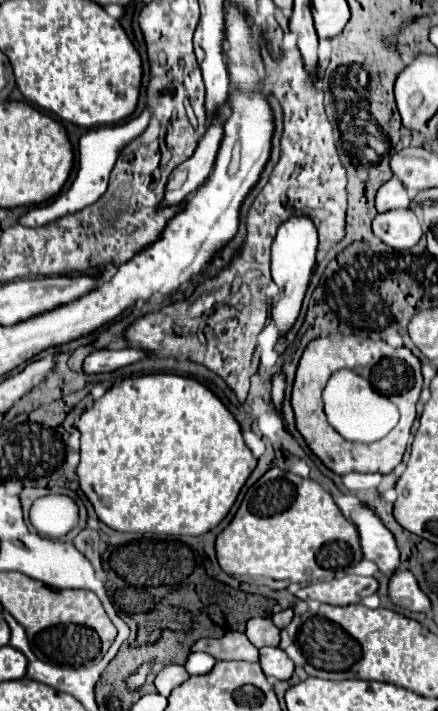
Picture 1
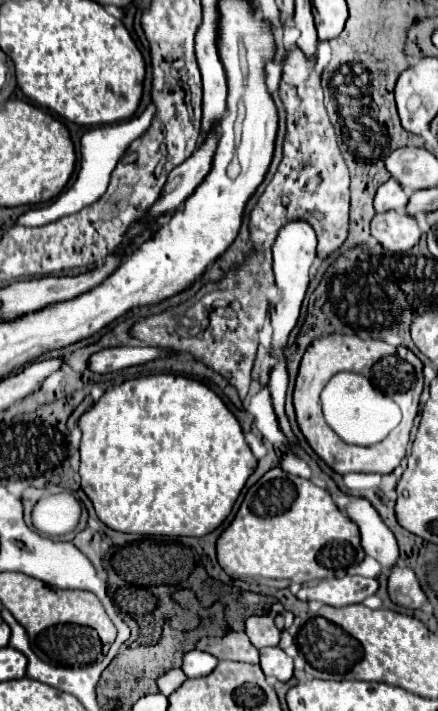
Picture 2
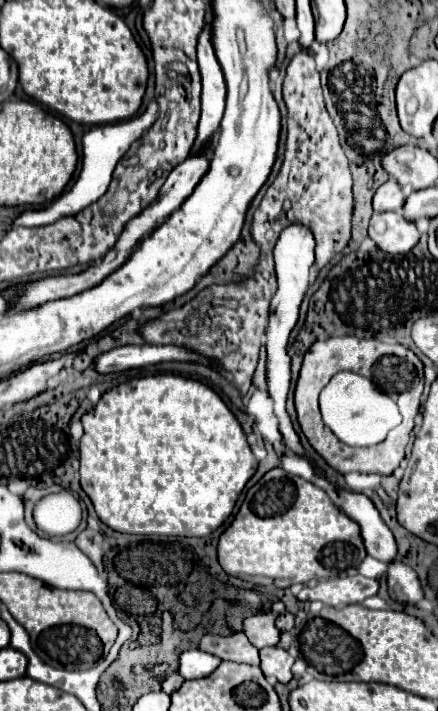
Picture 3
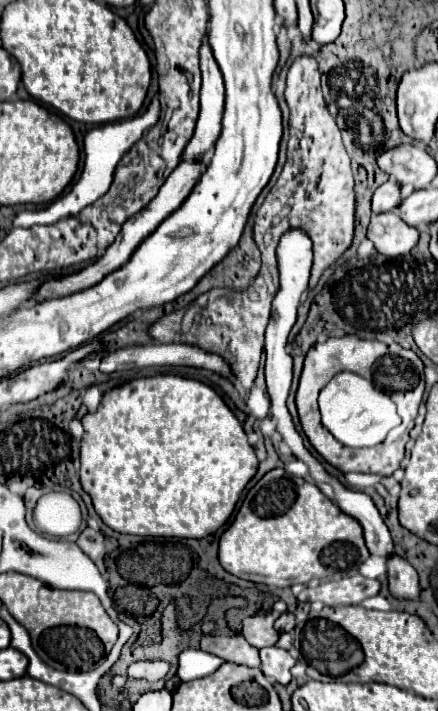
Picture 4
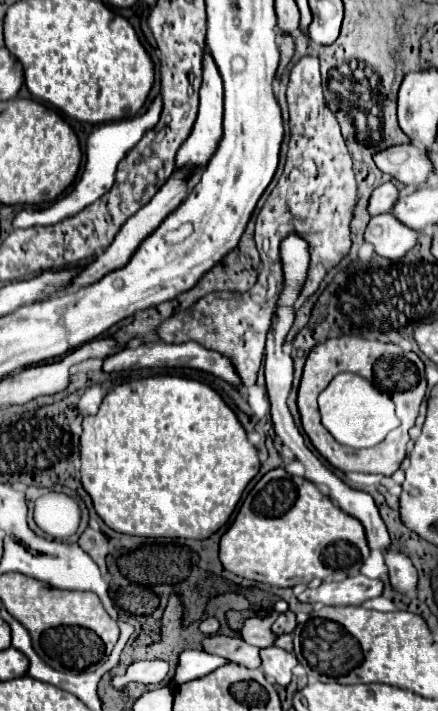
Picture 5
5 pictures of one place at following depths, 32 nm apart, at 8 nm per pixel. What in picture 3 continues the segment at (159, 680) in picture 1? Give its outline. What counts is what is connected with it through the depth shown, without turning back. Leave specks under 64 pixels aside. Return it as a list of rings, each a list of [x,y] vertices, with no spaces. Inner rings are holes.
[[[176,670],[176,672],[169,673],[161,678],[161,687],[164,692],[170,695],[180,688],[183,682],[184,678],[182,678],[178,670]]]

